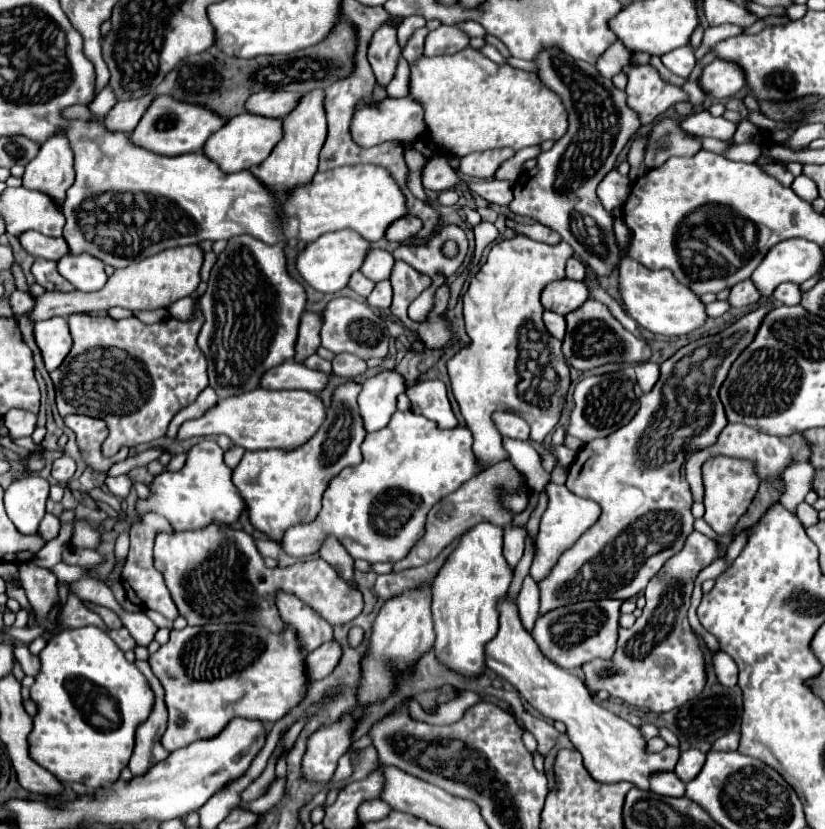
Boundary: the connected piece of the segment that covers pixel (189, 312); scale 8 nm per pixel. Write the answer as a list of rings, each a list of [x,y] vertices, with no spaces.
[[[186,297],[186,299],[180,299],[178,303],[174,303],[168,311],[178,321],[190,321],[194,317],[194,309],[196,309],[196,299]]]

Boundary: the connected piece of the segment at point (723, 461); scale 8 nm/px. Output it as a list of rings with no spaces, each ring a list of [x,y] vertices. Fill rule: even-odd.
[[[715,456],[702,465],[702,479],[704,479],[704,521],[718,533],[718,535],[732,535],[736,521],[746,513],[750,501],[754,499],[760,477],[756,473],[753,462],[727,456]]]

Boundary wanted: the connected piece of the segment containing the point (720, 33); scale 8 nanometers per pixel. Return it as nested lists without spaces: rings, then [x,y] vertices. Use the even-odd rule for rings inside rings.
[[[722,25],[722,27],[708,27],[706,33],[704,33],[704,41],[700,45],[700,49],[696,49],[696,59],[702,61],[704,55],[718,43],[718,41],[724,41],[728,37],[734,37],[734,35],[740,35],[742,29],[740,27],[734,27],[734,25]]]

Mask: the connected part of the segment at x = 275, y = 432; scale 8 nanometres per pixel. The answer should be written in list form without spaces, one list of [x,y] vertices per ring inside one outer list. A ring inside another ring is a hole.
[[[254,389],[246,395],[238,395],[234,399],[218,401],[204,417],[196,421],[188,421],[178,431],[178,441],[198,437],[198,435],[226,435],[234,445],[240,445],[248,451],[262,449],[284,449],[294,451],[304,445],[314,431],[326,419],[326,405],[322,399],[308,391],[270,391],[270,389]]]

